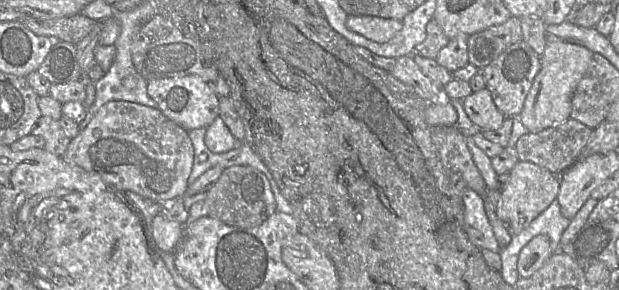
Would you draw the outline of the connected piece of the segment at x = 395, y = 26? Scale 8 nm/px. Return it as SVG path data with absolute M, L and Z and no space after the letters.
M348 16L346 27L363 37L385 43L394 38L403 27L402 21L372 16Z

